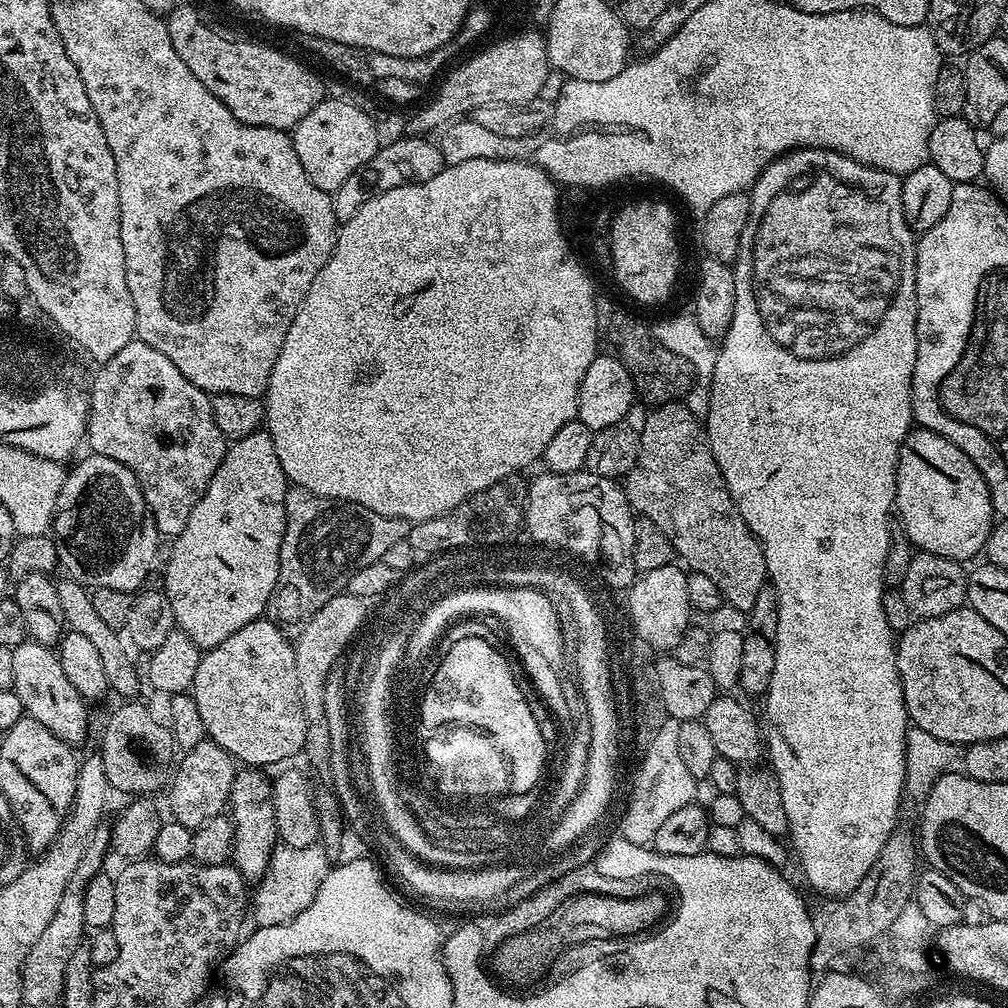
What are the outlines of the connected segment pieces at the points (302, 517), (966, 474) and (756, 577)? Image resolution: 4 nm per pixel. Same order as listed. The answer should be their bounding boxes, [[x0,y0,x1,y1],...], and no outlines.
[[270,487,410,630],[894,426,994,562],[622,402,768,614]]

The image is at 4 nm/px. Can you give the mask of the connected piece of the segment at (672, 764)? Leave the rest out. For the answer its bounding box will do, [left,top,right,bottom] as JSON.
[624,723,698,845]

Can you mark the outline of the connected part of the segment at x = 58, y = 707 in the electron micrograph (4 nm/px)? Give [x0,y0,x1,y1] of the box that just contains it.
[12,638,88,746]

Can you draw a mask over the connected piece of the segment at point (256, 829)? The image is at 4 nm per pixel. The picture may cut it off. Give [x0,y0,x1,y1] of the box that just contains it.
[230,770,278,882]

